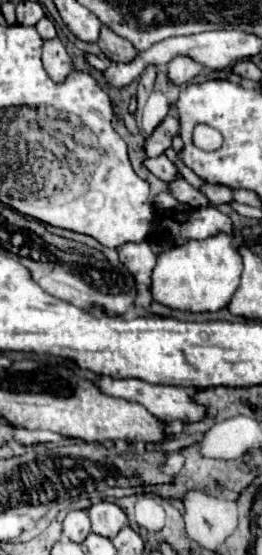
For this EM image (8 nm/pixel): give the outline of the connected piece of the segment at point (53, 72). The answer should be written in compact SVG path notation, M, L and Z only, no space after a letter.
M58 38L44 42L42 62L44 62L48 76L54 82L62 82L66 78L66 74L72 70L72 60L70 60L64 44Z

